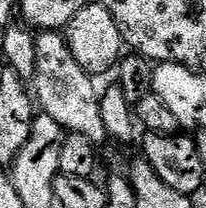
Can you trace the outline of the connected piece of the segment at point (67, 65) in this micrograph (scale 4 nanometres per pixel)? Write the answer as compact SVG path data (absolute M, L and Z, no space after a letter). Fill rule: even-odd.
M48 30L39 33L34 43L36 72L32 79L32 94L36 99L37 109L52 116L52 120L56 120L56 124L60 124L62 129L69 133L88 136L88 140L92 140L95 144L107 141L104 116L100 116L102 107L100 90L94 87L94 82L90 79L91 71L81 66L72 56L65 33Z

